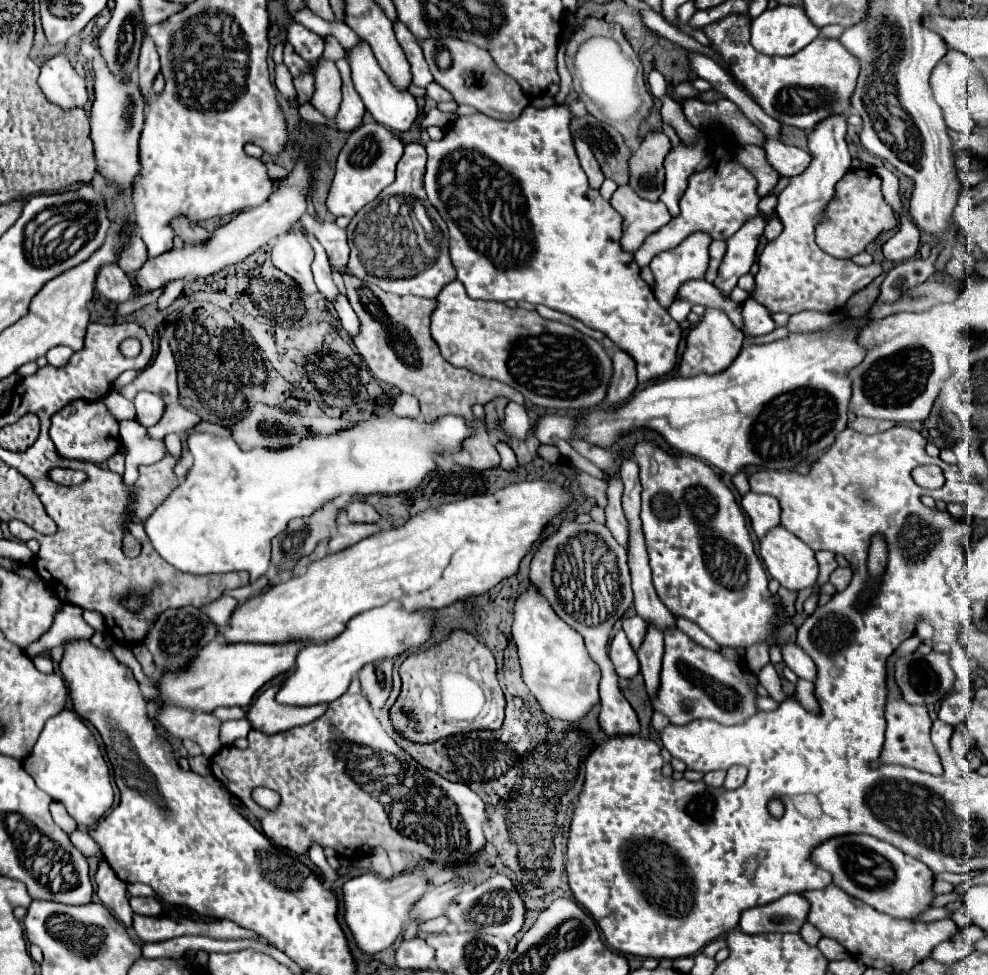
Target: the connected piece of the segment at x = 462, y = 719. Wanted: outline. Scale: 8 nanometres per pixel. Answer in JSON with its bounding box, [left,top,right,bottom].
[389,630,505,744]

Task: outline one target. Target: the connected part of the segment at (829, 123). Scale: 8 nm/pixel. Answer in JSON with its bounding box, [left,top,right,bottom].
[751,114,879,314]

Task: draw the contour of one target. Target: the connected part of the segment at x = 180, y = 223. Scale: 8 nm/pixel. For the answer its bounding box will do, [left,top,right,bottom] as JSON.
[171,216,211,242]

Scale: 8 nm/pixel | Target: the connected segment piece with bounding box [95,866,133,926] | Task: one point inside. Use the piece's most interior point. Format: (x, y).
(110, 889)

